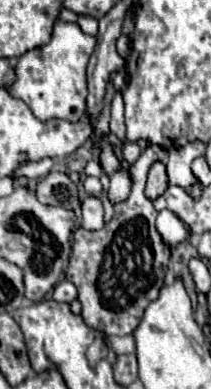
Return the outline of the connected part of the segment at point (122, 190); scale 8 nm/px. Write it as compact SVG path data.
M115 171L115 173L111 173L109 175L109 179L111 179L111 189L109 189L109 201L115 205L115 203L123 203L127 197L129 197L129 193L131 193L131 183L133 183L133 177L131 177L131 173L127 171Z

